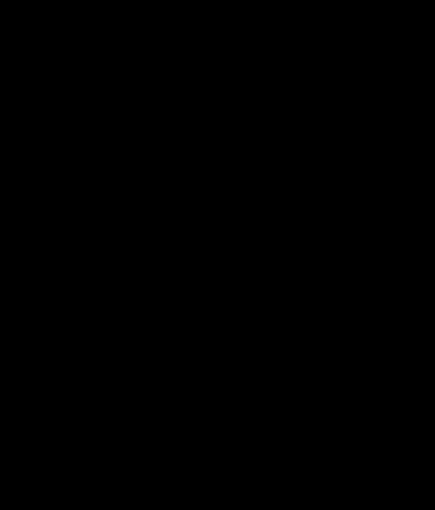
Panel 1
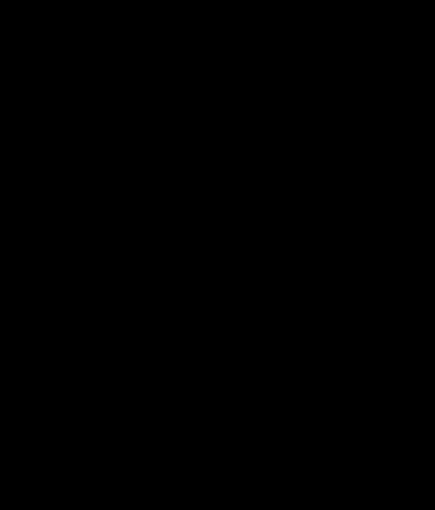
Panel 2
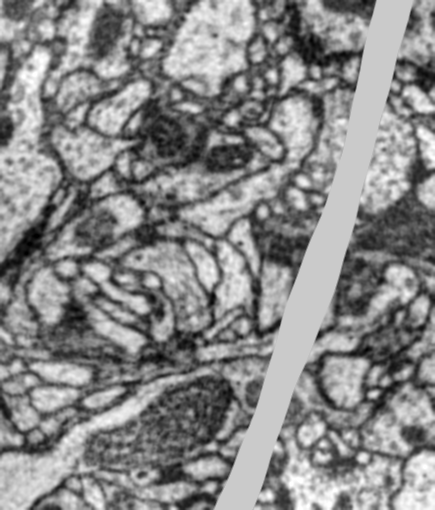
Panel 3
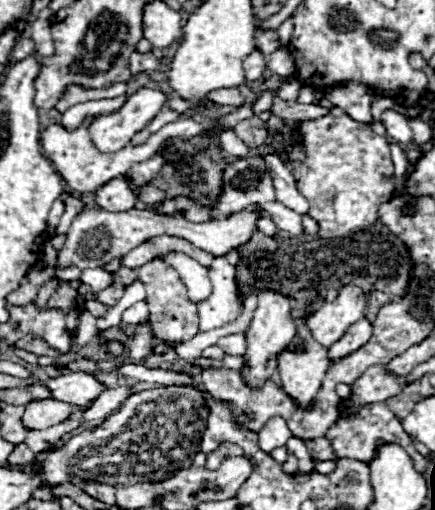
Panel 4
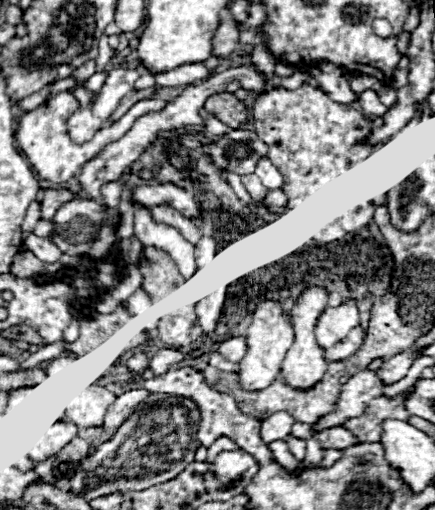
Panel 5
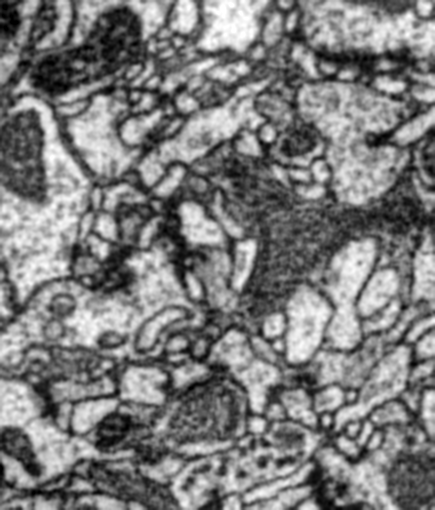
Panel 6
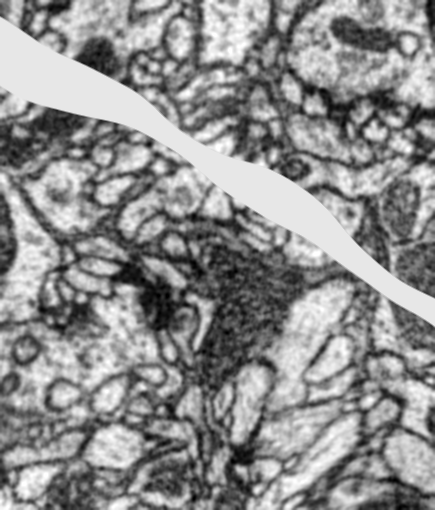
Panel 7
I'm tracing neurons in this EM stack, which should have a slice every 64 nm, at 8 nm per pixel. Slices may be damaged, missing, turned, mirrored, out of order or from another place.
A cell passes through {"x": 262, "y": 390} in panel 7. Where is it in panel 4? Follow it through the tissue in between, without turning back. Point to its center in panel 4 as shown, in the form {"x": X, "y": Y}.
{"x": 271, "y": 329}

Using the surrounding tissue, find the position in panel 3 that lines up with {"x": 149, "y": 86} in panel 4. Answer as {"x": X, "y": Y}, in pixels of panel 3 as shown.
{"x": 147, "y": 73}

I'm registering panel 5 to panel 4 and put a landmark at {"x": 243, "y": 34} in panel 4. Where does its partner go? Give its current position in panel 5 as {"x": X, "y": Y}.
{"x": 209, "y": 12}

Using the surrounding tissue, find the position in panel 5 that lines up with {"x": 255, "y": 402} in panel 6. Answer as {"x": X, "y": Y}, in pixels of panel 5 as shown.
{"x": 201, "y": 426}

